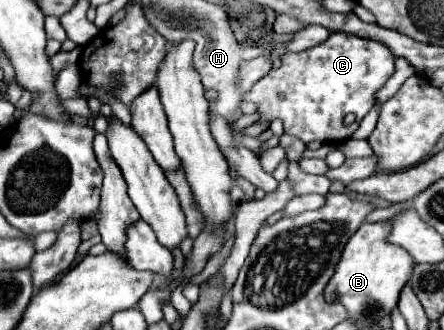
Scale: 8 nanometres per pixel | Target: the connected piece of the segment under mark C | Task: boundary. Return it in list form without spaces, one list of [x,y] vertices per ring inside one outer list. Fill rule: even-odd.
[[[331,33],[331,37],[319,47],[311,47],[299,53],[287,53],[281,57],[281,65],[273,67],[255,87],[247,93],[247,99],[259,105],[261,119],[281,117],[285,131],[309,141],[345,141],[357,131],[361,119],[371,111],[373,95],[395,73],[395,55],[377,41],[353,41],[349,33]],[[353,113],[357,121],[349,127],[343,125],[343,117]]]

